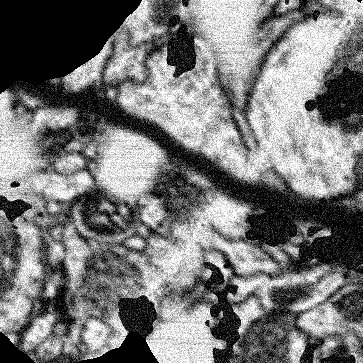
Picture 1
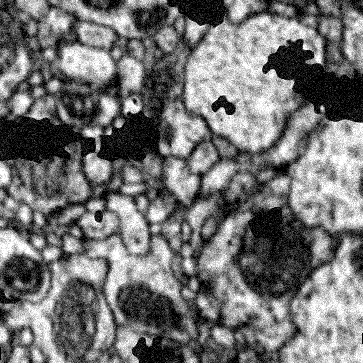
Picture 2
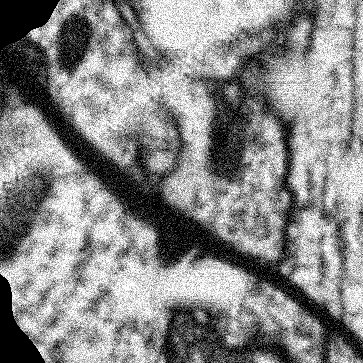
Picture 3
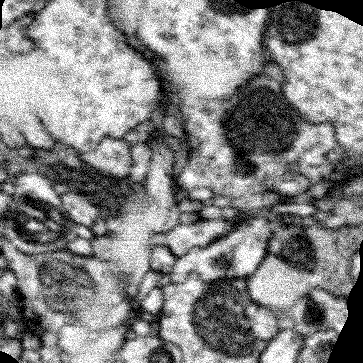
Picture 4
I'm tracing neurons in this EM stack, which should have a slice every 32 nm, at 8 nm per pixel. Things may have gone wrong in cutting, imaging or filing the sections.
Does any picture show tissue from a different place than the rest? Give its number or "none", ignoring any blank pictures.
3

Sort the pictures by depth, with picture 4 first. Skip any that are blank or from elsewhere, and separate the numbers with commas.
4, 1, 2

